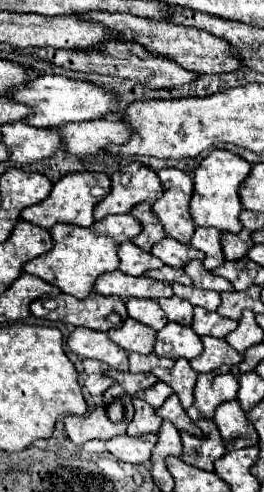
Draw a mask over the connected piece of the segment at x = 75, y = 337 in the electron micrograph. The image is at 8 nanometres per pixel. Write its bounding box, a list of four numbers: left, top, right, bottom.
[68,327,128,371]

